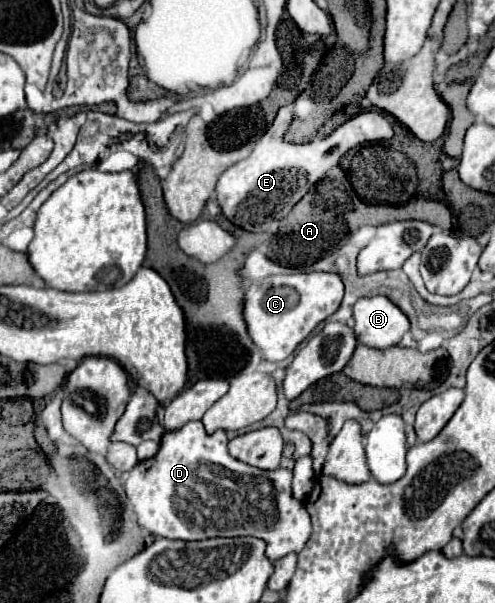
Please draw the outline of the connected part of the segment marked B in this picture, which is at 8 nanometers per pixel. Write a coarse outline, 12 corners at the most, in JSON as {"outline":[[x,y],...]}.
{"outline":[[385,295],[359,299],[359,343],[399,345],[409,317]]}

